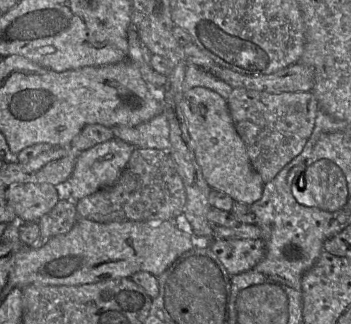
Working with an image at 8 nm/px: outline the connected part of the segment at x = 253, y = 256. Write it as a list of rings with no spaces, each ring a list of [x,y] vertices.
[[[262,238],[218,239],[209,242],[211,250],[232,276],[252,269],[265,256],[266,248]]]

